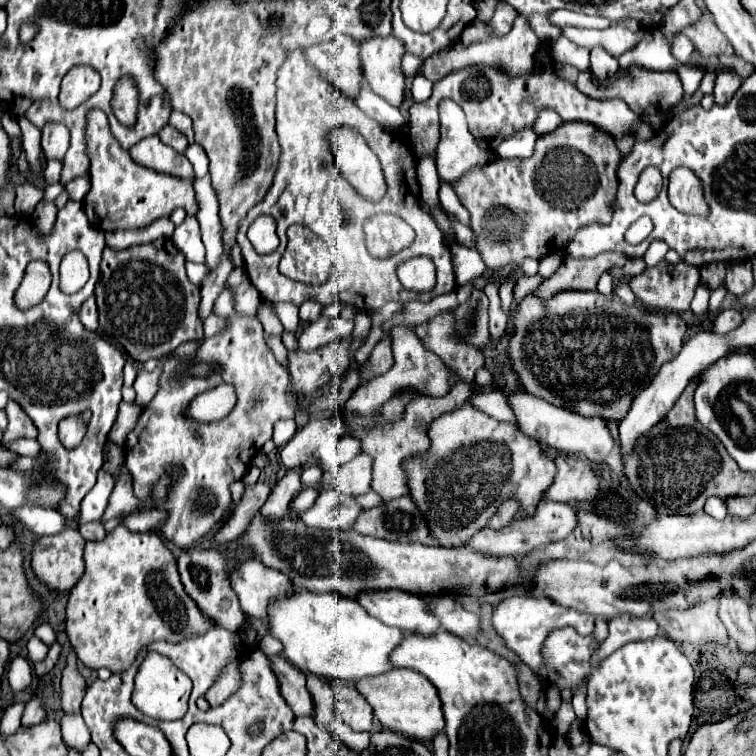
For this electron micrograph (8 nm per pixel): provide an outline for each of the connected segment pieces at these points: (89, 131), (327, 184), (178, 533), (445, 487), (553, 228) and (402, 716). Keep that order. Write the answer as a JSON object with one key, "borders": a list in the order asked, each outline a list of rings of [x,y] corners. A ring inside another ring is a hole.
{"borders":[[[[100,110],[86,114],[86,154],[90,158],[90,190],[84,198],[84,210],[96,230],[138,230],[150,226],[162,216],[170,216],[176,208],[186,208],[188,216],[198,212],[194,180],[182,180],[170,174],[160,174],[136,164],[130,152],[116,144],[110,132],[108,118]]],[[[296,48],[284,60],[278,70],[276,80],[276,136],[282,148],[278,170],[274,174],[274,184],[270,186],[268,194],[262,202],[252,206],[248,214],[242,218],[238,228],[238,244],[242,246],[242,256],[246,262],[246,272],[250,282],[256,286],[262,298],[270,302],[292,302],[296,306],[304,304],[306,300],[316,300],[324,306],[330,304],[352,304],[356,308],[380,308],[384,302],[410,302],[422,300],[430,302],[434,296],[448,294],[456,288],[456,278],[452,270],[452,254],[444,244],[444,234],[438,230],[434,220],[418,208],[418,198],[410,194],[406,184],[406,174],[410,166],[416,164],[414,154],[404,144],[402,136],[398,142],[398,132],[390,132],[380,128],[374,120],[370,120],[344,92],[340,92],[332,82],[324,80],[316,68],[312,68],[306,60],[304,48]],[[336,126],[348,126],[360,132],[368,146],[374,150],[382,164],[382,172],[388,184],[386,190],[386,204],[380,206],[378,202],[368,202],[362,198],[346,180],[342,180],[340,170],[336,168],[336,160],[332,160],[332,150],[328,148],[328,132]],[[260,214],[270,214],[278,224],[278,238],[280,246],[272,254],[256,254],[250,240],[246,238],[246,230],[252,220]],[[372,214],[396,214],[404,222],[408,222],[416,232],[416,248],[406,248],[390,258],[374,258],[368,254],[364,244],[362,224]],[[292,224],[302,224],[310,228],[316,236],[326,240],[326,246],[332,254],[332,274],[322,286],[302,288],[302,286],[284,286],[284,276],[278,270],[278,262],[282,258],[284,242],[286,242],[286,228]],[[414,256],[428,256],[436,266],[436,286],[430,292],[408,292],[396,276],[396,268],[400,262],[410,260]]],[[[228,286],[214,304],[214,314],[226,320],[222,332],[204,340],[194,360],[216,360],[220,372],[208,380],[180,378],[176,384],[168,384],[172,368],[176,368],[178,356],[164,364],[160,376],[160,390],[152,402],[144,408],[136,428],[126,438],[126,466],[134,476],[134,496],[142,508],[160,508],[166,512],[166,520],[152,530],[160,532],[168,542],[178,548],[186,548],[198,538],[212,532],[232,512],[230,484],[240,480],[254,454],[272,438],[272,426],[276,420],[294,418],[294,406],[288,402],[288,370],[274,358],[272,350],[264,344],[264,328],[256,316],[240,316],[234,310],[234,290]],[[220,384],[232,384],[236,390],[236,406],[232,412],[214,422],[196,422],[184,416],[188,404],[202,392]],[[176,470],[176,478],[170,484],[166,504],[154,504],[152,486],[162,476]]],[[[464,404],[432,420],[428,428],[428,438],[430,438],[430,448],[424,454],[404,460],[402,468],[408,480],[406,484],[410,490],[410,498],[414,500],[422,518],[426,520],[430,528],[430,536],[436,538],[438,544],[444,548],[464,546],[478,530],[482,530],[490,522],[490,518],[500,510],[502,502],[510,498],[518,500],[520,512],[532,516],[538,504],[544,500],[546,490],[554,482],[556,464],[542,454],[542,448],[536,440],[520,432],[518,426],[498,422],[470,404]]],[[[564,122],[538,138],[530,158],[497,158],[482,168],[472,168],[454,182],[454,192],[472,216],[476,248],[482,260],[490,270],[496,270],[496,266],[518,266],[526,256],[542,258],[552,250],[562,250],[568,240],[588,224],[608,224],[614,214],[612,204],[618,190],[616,166],[618,148],[612,136],[592,128],[592,124]],[[496,208],[522,218],[516,236],[498,236],[496,230],[488,226],[492,220],[490,214]]],[[[392,670],[384,676],[364,678],[356,684],[358,692],[368,700],[374,710],[374,716],[388,730],[400,732],[412,740],[434,740],[442,732],[442,704],[436,688],[428,678],[414,670]]]]}

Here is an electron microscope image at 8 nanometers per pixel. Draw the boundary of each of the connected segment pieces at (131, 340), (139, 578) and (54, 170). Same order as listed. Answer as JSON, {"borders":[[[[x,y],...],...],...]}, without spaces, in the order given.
{"borders":[[[[156,240],[126,250],[106,248],[102,252],[100,284],[94,290],[100,328],[138,362],[168,356],[178,348],[182,344],[182,324],[202,326],[198,318],[200,288],[188,280],[184,264],[186,258],[172,240]]],[[[116,526],[100,542],[86,542],[84,548],[86,572],[80,582],[72,588],[66,606],[66,630],[70,644],[76,648],[78,660],[88,668],[108,668],[110,672],[120,672],[132,664],[138,650],[144,644],[156,640],[180,642],[194,634],[204,634],[214,624],[208,624],[192,598],[184,592],[174,554],[166,548],[162,538],[152,532],[130,532],[124,526]]],[[[48,160],[46,168],[44,168],[44,172],[42,172],[46,186],[58,182],[58,178],[60,178],[60,168],[62,168],[62,160]]]]}

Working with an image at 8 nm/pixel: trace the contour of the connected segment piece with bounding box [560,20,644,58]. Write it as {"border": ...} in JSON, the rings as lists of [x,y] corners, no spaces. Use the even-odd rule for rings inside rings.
{"border":[[[618,20],[606,30],[560,26],[560,32],[564,38],[574,42],[576,46],[582,46],[582,48],[602,46],[614,58],[618,58],[626,50],[632,50],[644,36],[644,30],[640,28],[640,24],[636,20]]]}

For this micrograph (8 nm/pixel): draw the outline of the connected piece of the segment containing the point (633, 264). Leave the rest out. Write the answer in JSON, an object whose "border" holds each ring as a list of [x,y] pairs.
{"border":[[[643,258],[630,259],[621,268],[612,268],[609,274],[614,279],[622,279],[627,276],[635,276],[641,274],[646,269],[646,263]]]}

